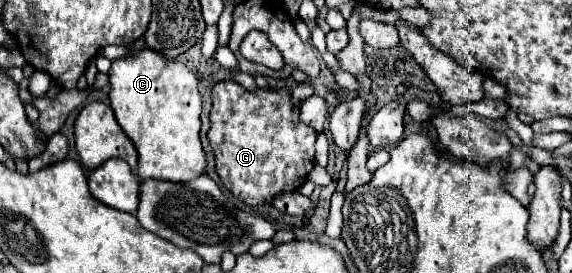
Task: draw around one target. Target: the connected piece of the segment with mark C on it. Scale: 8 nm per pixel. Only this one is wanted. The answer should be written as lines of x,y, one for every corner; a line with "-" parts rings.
141,50
133,56
113,60
109,70
109,100
115,112
115,118
129,140
135,144
139,152
139,166
137,176
141,180
167,180
167,182
189,182
201,176
207,168
205,152
199,140
199,114
201,114
201,96
197,90
197,76
183,63
174,60
165,60
159,52

